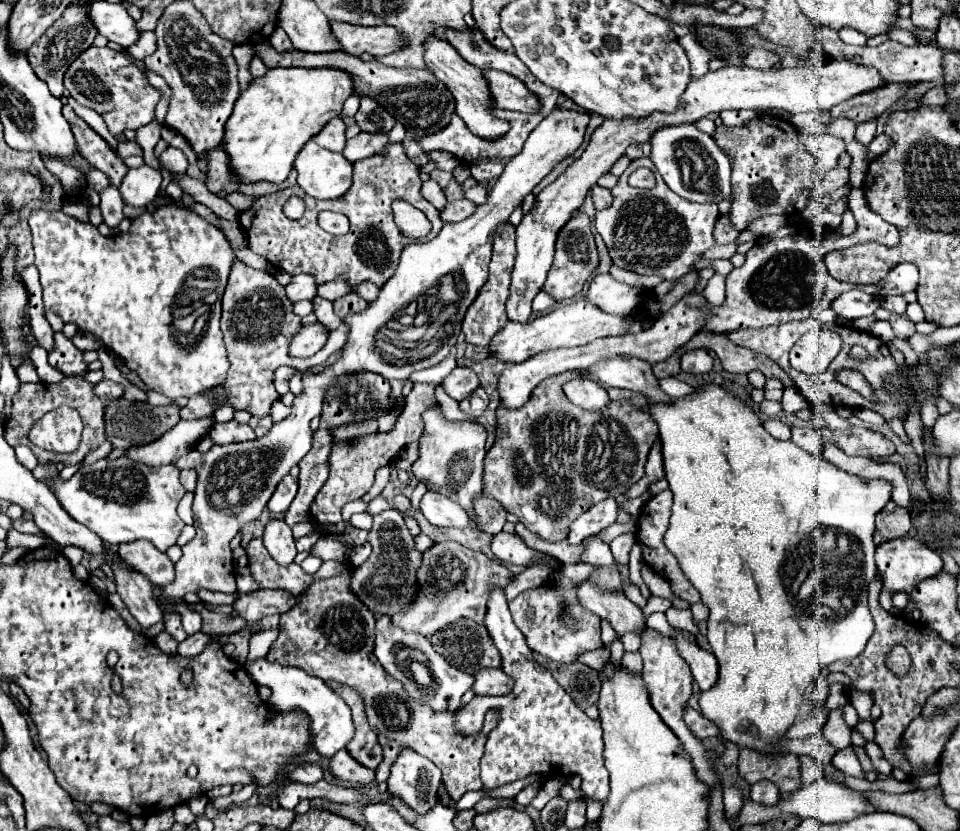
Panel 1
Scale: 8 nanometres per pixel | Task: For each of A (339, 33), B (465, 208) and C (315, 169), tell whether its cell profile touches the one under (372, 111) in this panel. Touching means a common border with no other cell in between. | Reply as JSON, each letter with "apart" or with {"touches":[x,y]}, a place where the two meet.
{"A":"apart","B":"apart","C":"apart"}

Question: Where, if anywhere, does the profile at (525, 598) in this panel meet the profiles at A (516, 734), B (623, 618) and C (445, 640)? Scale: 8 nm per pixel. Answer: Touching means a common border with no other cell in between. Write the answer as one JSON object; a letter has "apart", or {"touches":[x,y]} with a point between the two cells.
{"A":{"touches":[518,629]},"B":{"touches":[583,606]},"C":"apart"}

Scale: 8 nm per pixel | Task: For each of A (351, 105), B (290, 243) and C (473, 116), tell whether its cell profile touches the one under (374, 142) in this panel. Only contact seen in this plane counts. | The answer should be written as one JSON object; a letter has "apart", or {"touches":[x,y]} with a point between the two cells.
{"A":"apart","B":{"touches":[365,157]},"C":"apart"}

